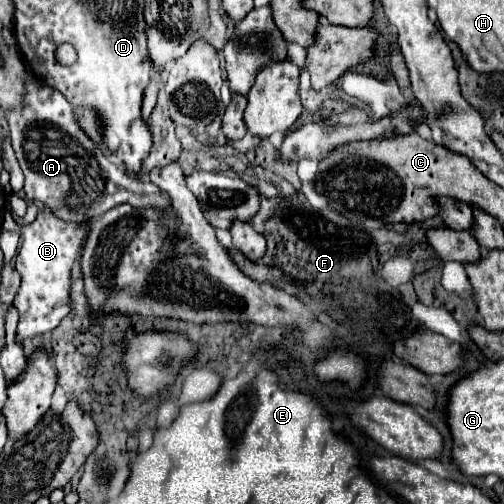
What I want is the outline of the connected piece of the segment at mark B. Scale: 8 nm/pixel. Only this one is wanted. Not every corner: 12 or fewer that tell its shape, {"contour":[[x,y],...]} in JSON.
{"contour":[[50,209],[22,229],[18,341],[70,313],[88,223]]}

